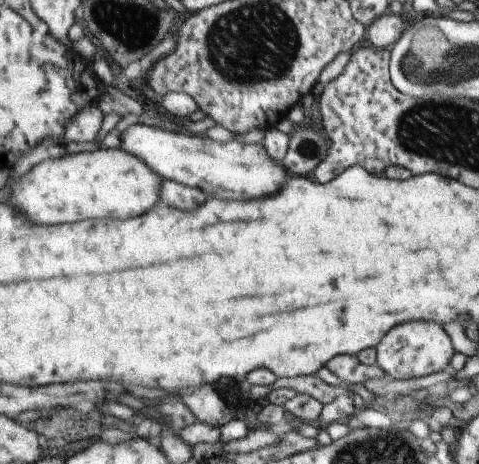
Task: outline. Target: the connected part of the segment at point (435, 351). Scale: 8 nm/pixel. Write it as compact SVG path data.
M407 322L395 326L385 334L385 338L376 347L376 365L390 380L409 380L442 372L449 366L455 348L446 331L435 322Z

